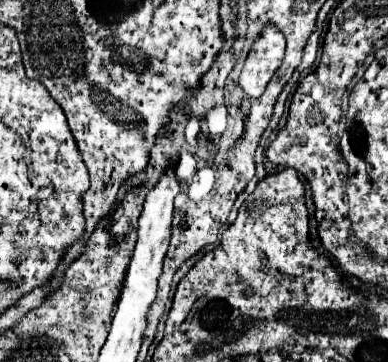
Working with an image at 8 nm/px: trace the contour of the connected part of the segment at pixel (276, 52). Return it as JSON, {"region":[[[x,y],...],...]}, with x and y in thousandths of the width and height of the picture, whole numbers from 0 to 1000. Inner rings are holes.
{"region":[[[688,72],[668,110],[647,127],[647,144],[631,166],[631,188],[616,210],[616,238],[631,249],[637,265],[668,271],[698,221],[704,199],[724,182],[735,144],[735,99],[704,77]]]}

